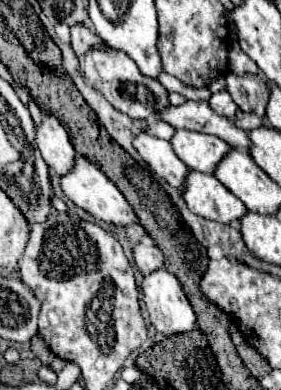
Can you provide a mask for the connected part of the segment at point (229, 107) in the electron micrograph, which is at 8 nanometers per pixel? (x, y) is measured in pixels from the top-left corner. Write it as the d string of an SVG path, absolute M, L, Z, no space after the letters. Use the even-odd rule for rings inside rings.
M219 91L219 93L213 93L211 99L209 99L209 105L215 113L223 115L223 117L229 117L233 119L235 113L237 113L237 105L233 101L233 97L229 97L227 91Z

